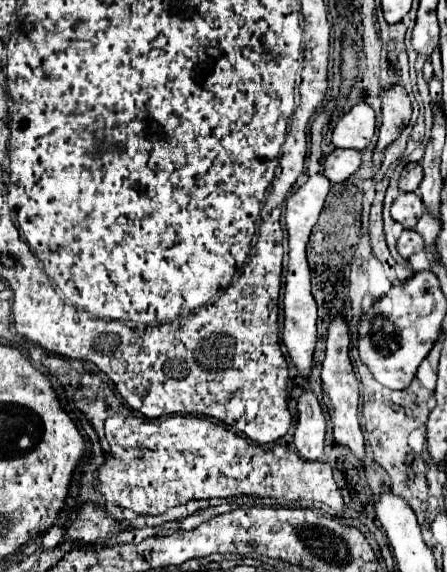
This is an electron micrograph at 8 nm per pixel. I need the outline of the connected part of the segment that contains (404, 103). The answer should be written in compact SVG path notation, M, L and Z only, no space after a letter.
M395 84L381 92L381 128L379 128L379 142L373 152L373 164L375 170L381 164L381 158L385 154L385 148L399 138L401 130L407 126L411 118L411 102L407 96L407 90L401 84Z

